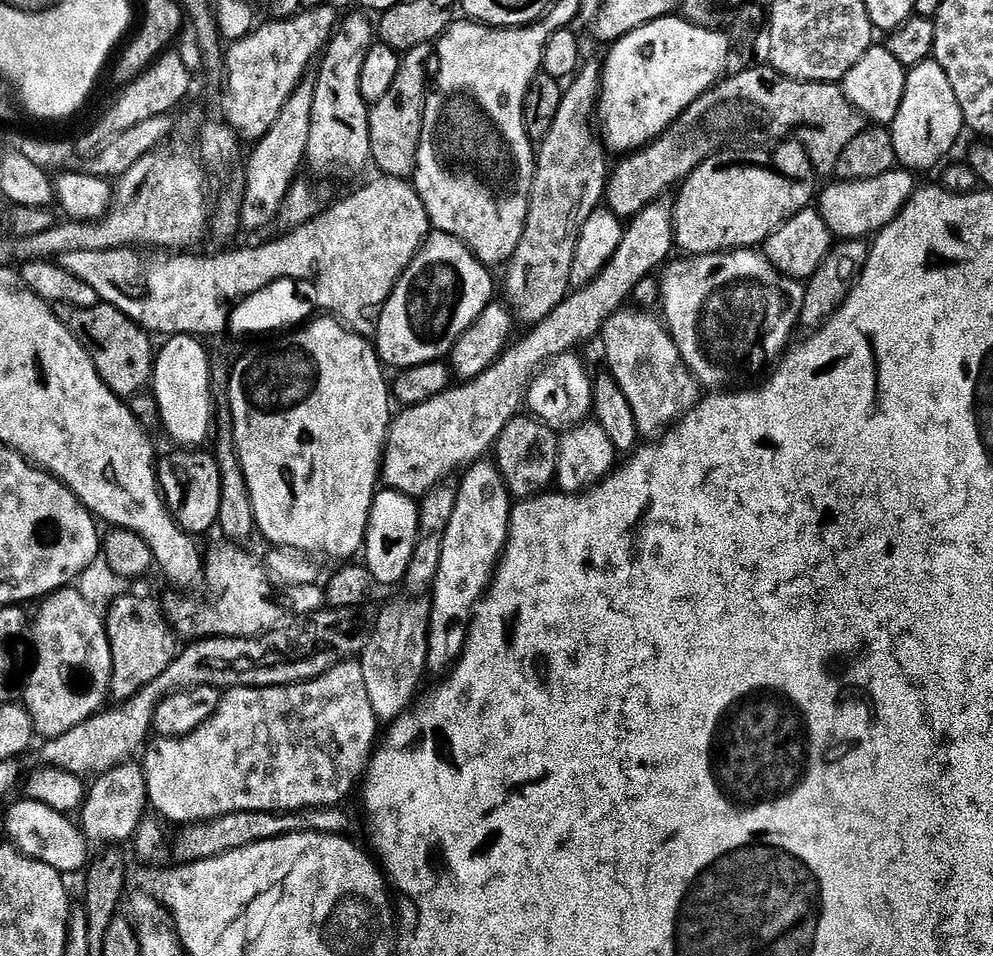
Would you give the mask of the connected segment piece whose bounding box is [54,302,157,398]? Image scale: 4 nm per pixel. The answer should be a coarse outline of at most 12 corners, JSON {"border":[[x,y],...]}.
{"border":[[58,304],[115,396],[151,385],[153,337],[122,310]]}

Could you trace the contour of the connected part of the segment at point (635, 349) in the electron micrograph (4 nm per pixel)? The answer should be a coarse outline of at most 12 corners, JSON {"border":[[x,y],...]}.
{"border":[[625,306],[604,324],[607,371],[641,437],[702,399],[659,315]]}

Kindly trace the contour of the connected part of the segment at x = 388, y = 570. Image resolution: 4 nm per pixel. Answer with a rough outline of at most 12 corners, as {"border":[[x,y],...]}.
{"border":[[377,491],[363,563],[373,581],[405,579],[419,542],[413,497]]}

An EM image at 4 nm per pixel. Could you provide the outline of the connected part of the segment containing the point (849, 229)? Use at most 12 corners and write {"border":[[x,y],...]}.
{"border":[[897,166],[837,179],[818,209],[841,241],[872,238],[918,181]]}

